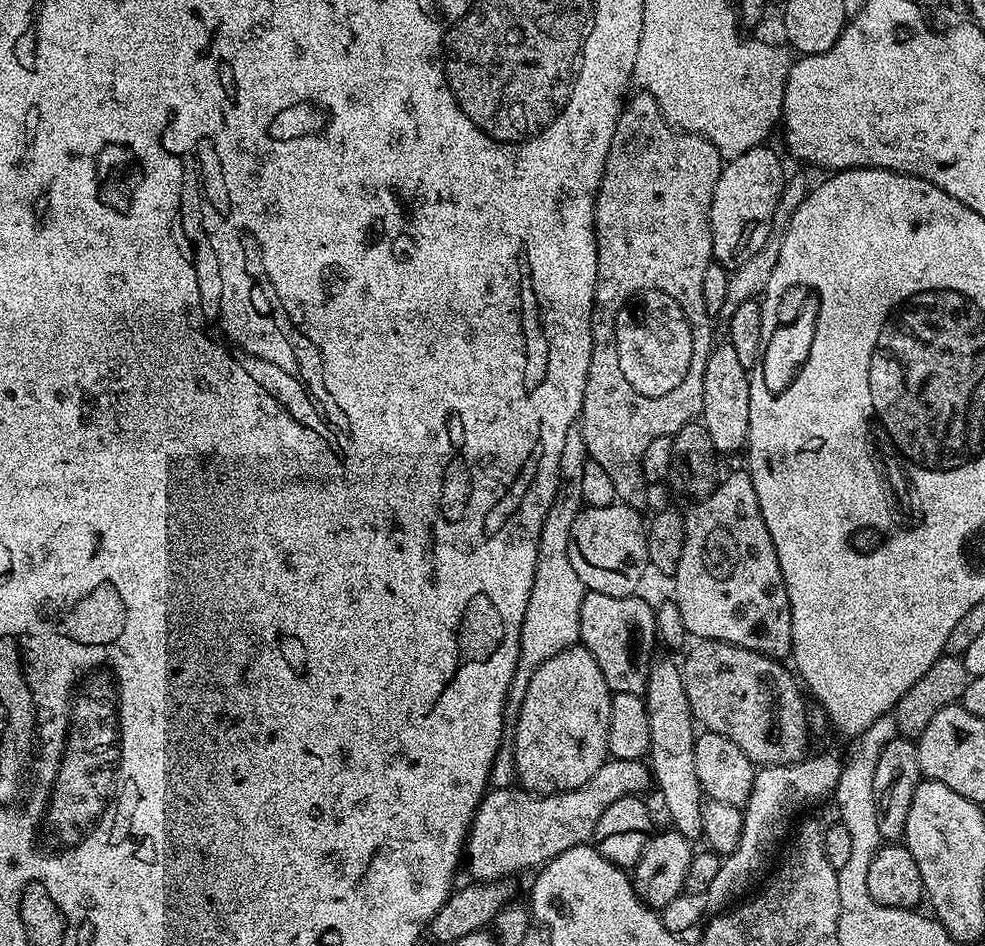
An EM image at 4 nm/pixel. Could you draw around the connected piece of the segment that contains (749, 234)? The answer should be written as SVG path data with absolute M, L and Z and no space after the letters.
M757 146L746 150L746 154L733 156L721 167L720 177L714 186L712 195L712 209L708 215L710 230L712 231L712 259L729 270L742 266L742 262L754 258L758 250L762 250L762 242L770 234L770 226L774 218L774 210L780 201L780 195L784 193L786 183L786 171L780 156L769 146Z

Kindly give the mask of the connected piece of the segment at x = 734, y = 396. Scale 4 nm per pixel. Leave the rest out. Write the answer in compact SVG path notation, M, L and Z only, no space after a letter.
M727 342L717 343L708 353L704 381L702 382L702 402L704 411L702 422L710 434L710 442L714 442L717 453L736 452L748 443L748 427L750 426L750 379L749 369L738 362L738 354L734 346Z

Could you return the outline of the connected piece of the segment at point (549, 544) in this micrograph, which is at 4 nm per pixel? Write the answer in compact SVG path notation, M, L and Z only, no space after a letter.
M573 426L566 434L566 443L562 446L560 478L564 485L554 503L549 506L546 518L542 522L542 534L538 542L538 562L534 570L534 586L530 590L530 602L526 606L526 618L522 622L520 657L508 691L506 712L512 718L519 714L523 695L526 694L527 684L533 678L534 672L548 658L561 654L562 650L575 645L580 639L580 615L586 589L582 578L578 578L578 573L570 562L570 526L574 526L574 513L578 508L577 485L580 483L582 470L588 459L586 442L579 427Z

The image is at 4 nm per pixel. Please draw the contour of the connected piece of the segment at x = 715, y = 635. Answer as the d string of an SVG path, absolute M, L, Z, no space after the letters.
M747 471L734 472L717 485L709 497L710 510L692 510L684 516L685 542L682 558L674 577L674 599L681 611L689 637L696 640L721 640L764 656L784 658L792 650L790 602L786 598L786 582L778 566L778 554L766 529L761 507Z

